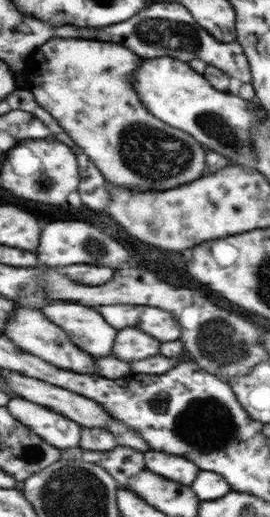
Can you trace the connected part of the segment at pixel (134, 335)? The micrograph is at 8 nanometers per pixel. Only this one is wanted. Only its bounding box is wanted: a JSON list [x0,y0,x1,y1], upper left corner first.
[114,329,160,363]

